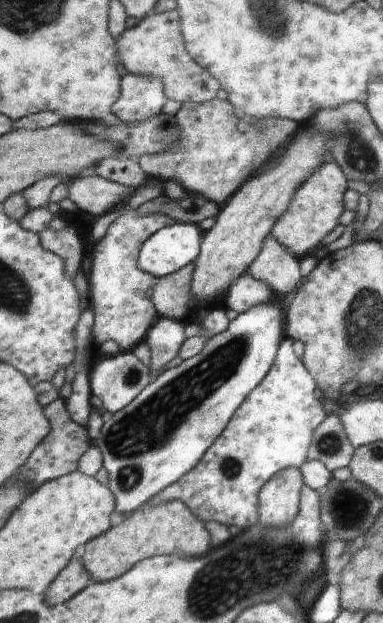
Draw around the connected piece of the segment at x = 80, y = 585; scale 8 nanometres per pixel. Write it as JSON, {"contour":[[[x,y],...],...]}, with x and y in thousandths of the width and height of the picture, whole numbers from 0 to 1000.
{"contour":[[[193,897],[183,902],[183,910],[172,910],[172,917],[162,917],[162,923],[149,923],[151,936],[141,936],[141,942],[131,942],[115,952],[117,968],[131,974],[157,971],[167,965],[178,965],[183,958],[193,958],[198,952],[209,952],[219,942],[230,942],[240,936],[230,917],[214,910],[209,897]]]}

